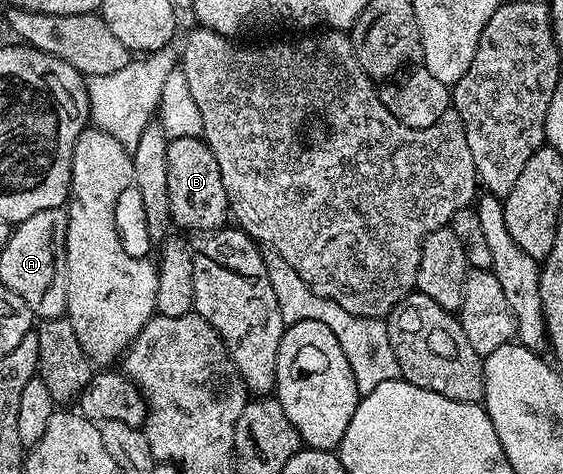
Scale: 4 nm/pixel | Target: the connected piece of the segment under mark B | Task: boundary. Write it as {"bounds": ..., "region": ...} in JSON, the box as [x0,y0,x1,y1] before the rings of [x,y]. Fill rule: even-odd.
{"bounds":[168,136,230,232],"region":[[[184,136],[169,139],[168,204],[171,223],[175,227],[183,226],[189,232],[221,230],[227,225],[230,205],[224,192],[224,180],[220,180],[220,164],[216,164],[216,156],[205,138]]]}

